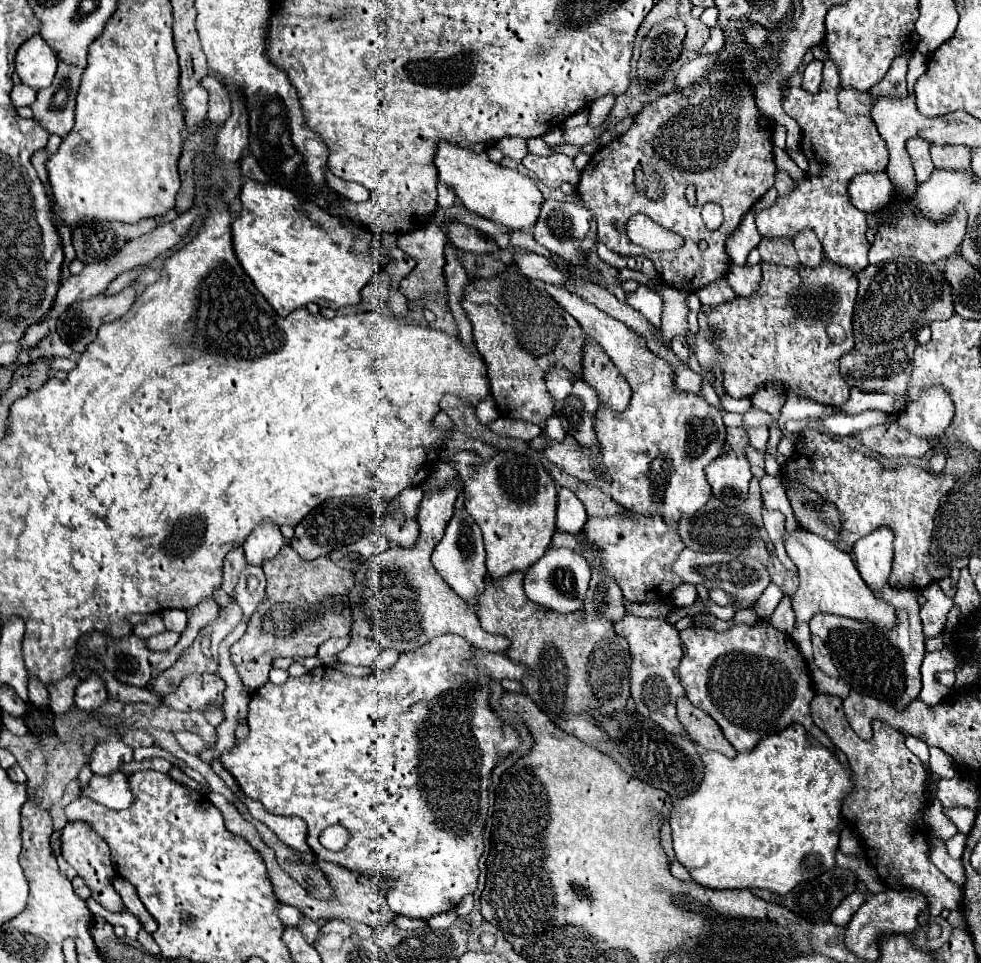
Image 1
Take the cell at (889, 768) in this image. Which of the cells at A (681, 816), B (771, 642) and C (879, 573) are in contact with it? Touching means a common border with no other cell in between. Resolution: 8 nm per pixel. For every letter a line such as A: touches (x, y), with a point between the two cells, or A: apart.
A: touches (849, 792)
B: touches (817, 724)
C: apart

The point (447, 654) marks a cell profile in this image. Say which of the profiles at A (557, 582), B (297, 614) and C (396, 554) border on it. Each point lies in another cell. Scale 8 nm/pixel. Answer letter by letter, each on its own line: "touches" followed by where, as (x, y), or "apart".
A: apart
B: touches (261, 686)
C: touches (439, 636)

